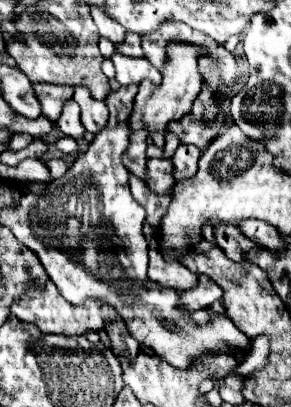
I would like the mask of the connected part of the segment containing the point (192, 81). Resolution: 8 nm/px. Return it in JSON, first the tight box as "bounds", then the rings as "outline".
{"bounds":[128,42,208,132],"outline":[[[172,42],[168,46],[168,66],[164,66],[160,70],[162,74],[162,84],[154,86],[152,82],[144,80],[140,82],[136,100],[134,100],[134,112],[128,120],[132,130],[156,130],[156,132],[164,132],[168,122],[182,118],[190,108],[194,98],[198,96],[200,88],[202,88],[202,76],[198,70],[198,60],[200,56],[206,56],[208,48],[198,46],[198,44],[184,44],[184,42]]]}

